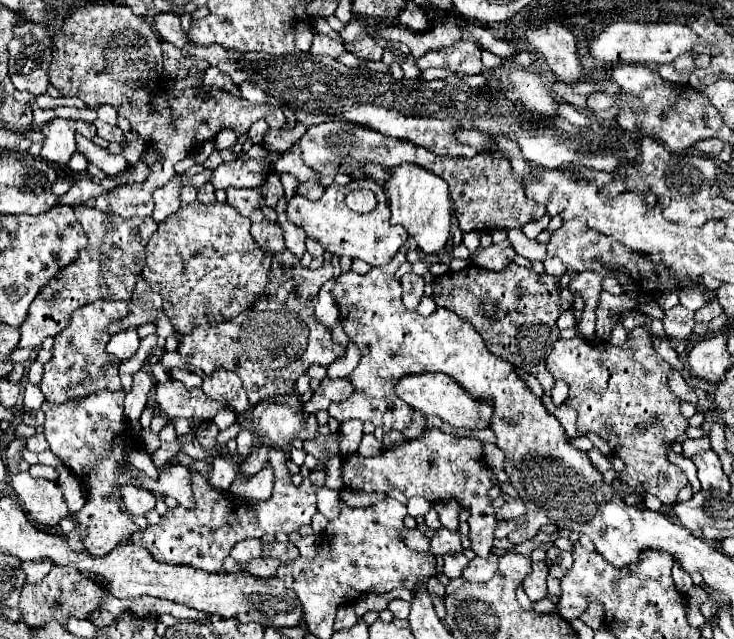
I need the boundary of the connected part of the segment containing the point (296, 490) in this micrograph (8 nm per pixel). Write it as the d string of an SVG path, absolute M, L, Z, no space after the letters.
M257 447L253 453L241 463L241 470L245 475L257 473L265 463L271 463L274 471L273 497L263 503L247 501L235 495L229 495L225 491L215 491L209 481L193 471L193 495L197 501L195 509L183 509L175 507L169 509L159 525L151 525L145 531L137 531L131 541L141 543L151 551L151 555L157 561L167 563L185 563L193 565L197 569L219 573L223 569L223 559L229 557L231 549L245 539L261 537L261 535L277 535L277 533L293 533L299 531L301 525L309 525L311 517L317 513L317 489L325 485L325 473L321 469L311 471L311 475L301 483L301 487L295 486L290 479L286 466L287 459L283 451L275 451L269 447Z

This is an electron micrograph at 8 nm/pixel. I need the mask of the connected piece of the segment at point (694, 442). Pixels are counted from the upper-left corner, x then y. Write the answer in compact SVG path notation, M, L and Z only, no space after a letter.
M705 435L705 437L701 437L701 439L687 439L687 441L683 443L683 457L691 459L695 453L707 451L707 449L711 449L711 439L709 439L709 435Z

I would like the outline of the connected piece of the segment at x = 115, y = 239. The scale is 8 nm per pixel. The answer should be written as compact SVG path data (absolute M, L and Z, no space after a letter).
M75 205L75 215L83 225L89 243L79 253L77 263L57 273L31 303L27 321L21 325L21 339L17 345L19 349L37 349L45 337L55 337L61 333L67 327L71 313L81 305L91 303L93 299L131 299L137 279L143 273L146 258L144 245L153 231L157 231L153 217L133 217L125 221L121 217L99 213L97 209L83 205Z

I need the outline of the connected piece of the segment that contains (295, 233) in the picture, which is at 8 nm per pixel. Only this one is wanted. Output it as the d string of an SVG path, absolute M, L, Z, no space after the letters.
M279 201L279 205L275 207L277 211L277 221L279 225L283 227L283 233L285 233L285 243L287 243L287 249L291 249L297 257L303 257L305 253L305 231L303 227L297 227L295 223L291 223L287 219L287 213L285 213L285 207L287 207L287 201Z

